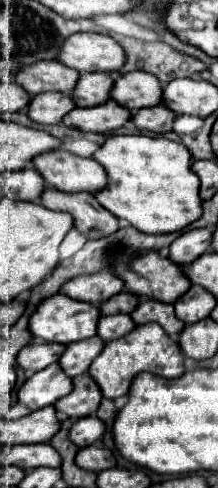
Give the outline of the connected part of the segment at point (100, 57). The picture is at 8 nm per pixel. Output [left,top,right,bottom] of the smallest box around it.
[56,32,124,72]

